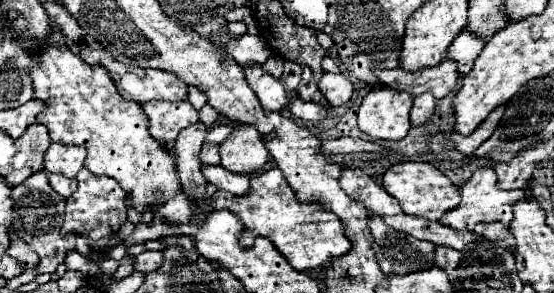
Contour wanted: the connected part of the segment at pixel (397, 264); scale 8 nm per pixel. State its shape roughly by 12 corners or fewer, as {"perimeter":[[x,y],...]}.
{"perimeter":[[369,217],[377,263],[387,277],[435,265],[433,243]]}

